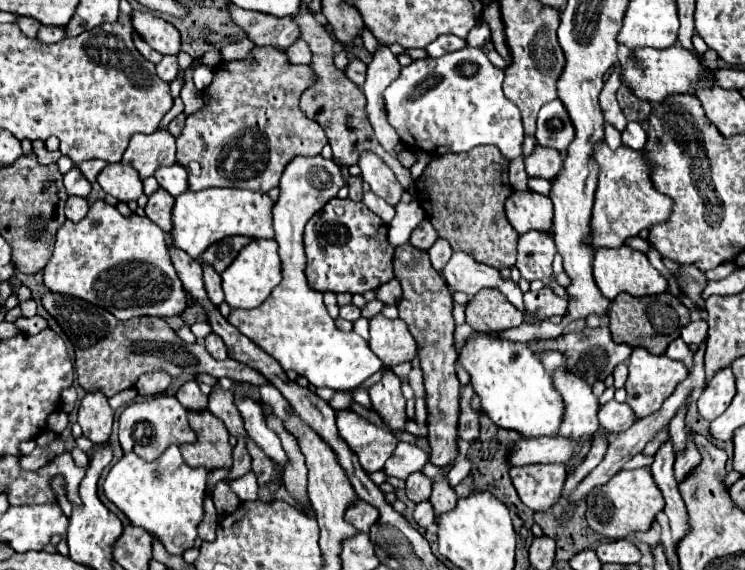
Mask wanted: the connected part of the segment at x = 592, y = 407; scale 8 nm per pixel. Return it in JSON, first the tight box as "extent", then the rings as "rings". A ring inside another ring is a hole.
{"extent":[540,351,600,441],"rings":[[[544,351],[540,355],[540,361],[542,361],[544,369],[550,373],[550,377],[552,377],[554,385],[556,385],[556,391],[562,395],[562,401],[564,401],[564,421],[560,423],[560,435],[570,437],[570,439],[590,441],[592,433],[600,427],[598,417],[596,417],[596,413],[598,413],[598,397],[592,393],[590,385],[578,373],[568,369],[564,353],[560,353],[560,351]]]}

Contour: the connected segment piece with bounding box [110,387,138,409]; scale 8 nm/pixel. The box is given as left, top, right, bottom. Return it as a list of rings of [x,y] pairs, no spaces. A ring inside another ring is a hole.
[[[134,387],[132,389],[124,389],[124,391],[116,393],[114,397],[110,397],[110,407],[112,409],[118,409],[120,405],[126,405],[126,403],[130,403],[134,399],[138,399],[138,391]]]

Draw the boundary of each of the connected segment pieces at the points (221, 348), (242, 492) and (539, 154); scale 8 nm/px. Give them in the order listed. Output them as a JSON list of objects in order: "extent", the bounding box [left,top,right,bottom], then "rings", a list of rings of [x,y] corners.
[{"extent":[204,333,228,361],"rings":[[[210,333],[210,335],[204,339],[204,345],[206,345],[208,353],[210,353],[212,357],[216,357],[218,361],[228,359],[228,349],[226,349],[224,341],[222,341],[222,339],[220,339],[216,333]]]},{"extent":[228,471,258,501],"rings":[[[248,471],[244,477],[230,479],[228,485],[240,497],[240,501],[252,501],[258,497],[258,481],[252,471]]]},{"extent":[524,145,562,179],"rings":[[[536,145],[532,151],[532,157],[524,157],[526,173],[530,177],[544,177],[552,179],[562,169],[562,155],[556,153],[556,149],[544,149],[542,145]]]}]

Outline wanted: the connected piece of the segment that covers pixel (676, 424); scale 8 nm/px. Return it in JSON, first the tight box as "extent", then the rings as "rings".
{"extent":[670,407,686,451],"rings":[[[682,407],[676,417],[672,419],[670,423],[670,437],[674,441],[674,451],[682,451],[684,449],[684,443],[686,443],[686,425],[684,425],[684,413],[686,413],[686,407]]]}

